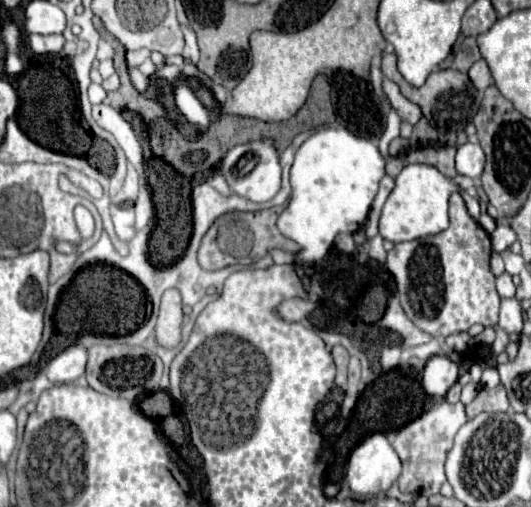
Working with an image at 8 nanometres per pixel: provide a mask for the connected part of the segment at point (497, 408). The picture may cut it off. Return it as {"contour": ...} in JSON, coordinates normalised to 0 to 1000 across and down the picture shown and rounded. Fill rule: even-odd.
{"contour":[[[936,761],[921,773],[913,773],[917,765],[910,765],[895,789],[879,801],[879,821],[895,824],[906,813],[955,813],[959,805],[959,789],[955,789],[955,773],[947,761]]]}

